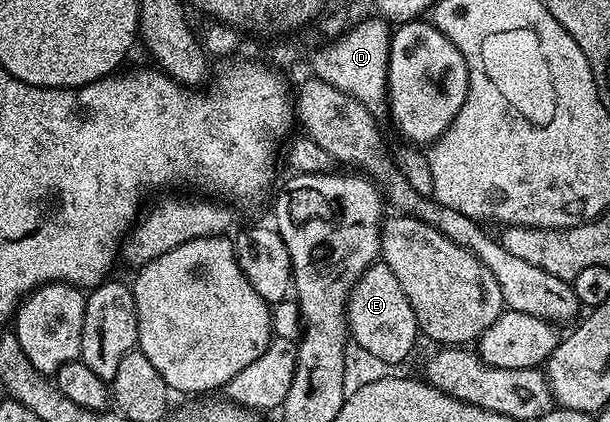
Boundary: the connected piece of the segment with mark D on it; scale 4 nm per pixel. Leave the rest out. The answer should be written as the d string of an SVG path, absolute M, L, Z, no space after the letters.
M382 18L367 19L364 23L348 26L343 34L327 41L327 44L311 59L314 78L325 81L349 97L357 97L376 117L389 111L387 98L387 70L392 28Z

